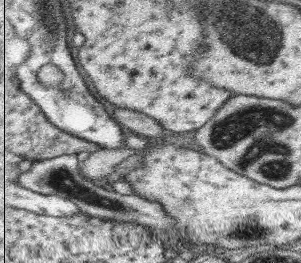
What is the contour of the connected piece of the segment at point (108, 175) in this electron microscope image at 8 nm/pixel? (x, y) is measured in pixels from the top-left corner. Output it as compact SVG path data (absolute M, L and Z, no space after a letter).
M126 145L114 150L98 149L80 162L80 169L88 179L94 179L94 181L96 179L112 180L116 177L118 165L134 154L135 150Z

